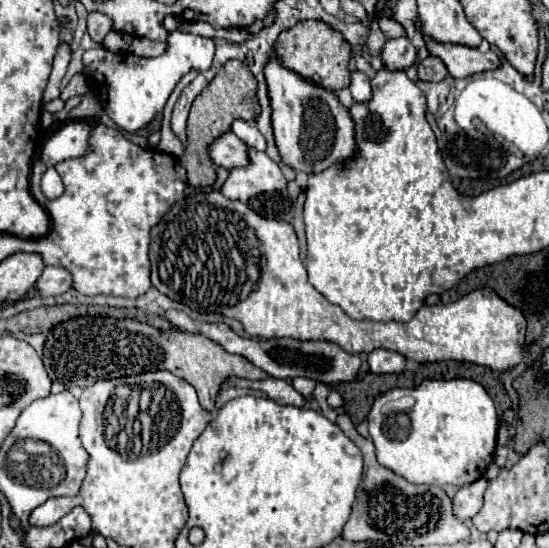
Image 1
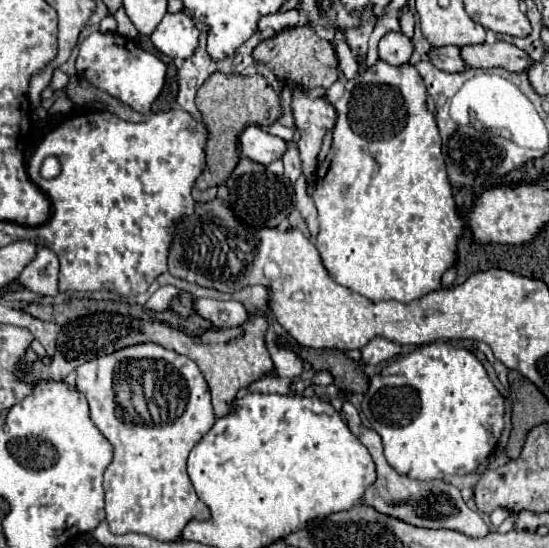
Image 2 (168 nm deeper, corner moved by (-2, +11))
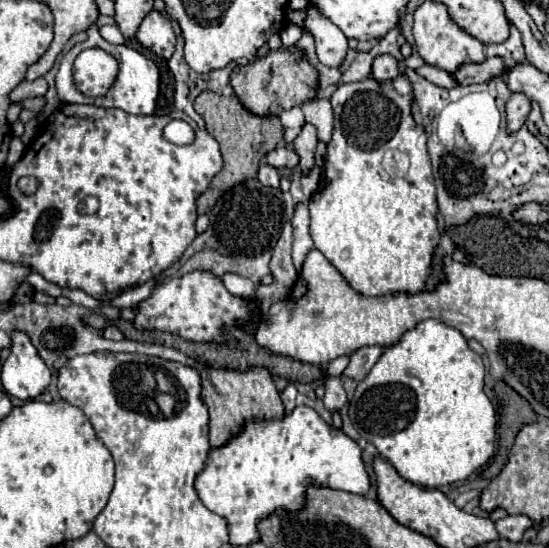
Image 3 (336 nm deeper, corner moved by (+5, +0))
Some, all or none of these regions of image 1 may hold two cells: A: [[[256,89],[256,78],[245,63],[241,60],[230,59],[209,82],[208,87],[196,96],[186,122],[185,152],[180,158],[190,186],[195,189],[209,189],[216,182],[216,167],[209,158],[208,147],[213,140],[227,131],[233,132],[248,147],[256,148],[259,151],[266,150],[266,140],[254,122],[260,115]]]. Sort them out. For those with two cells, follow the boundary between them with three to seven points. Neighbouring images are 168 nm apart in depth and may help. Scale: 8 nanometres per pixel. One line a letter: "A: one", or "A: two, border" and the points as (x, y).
A: two, border (253, 121), (236, 118), (230, 124), (230, 130)

